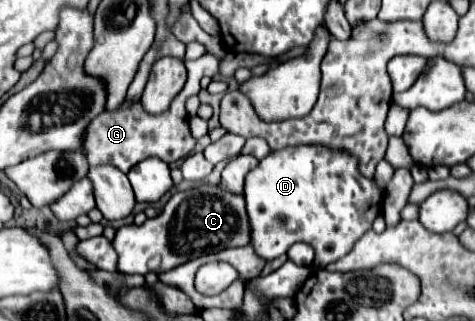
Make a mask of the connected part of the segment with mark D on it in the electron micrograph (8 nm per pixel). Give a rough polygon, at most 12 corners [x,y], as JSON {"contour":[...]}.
{"contour":[[271,151],[247,173],[251,247],[321,269],[383,209],[357,159]]}

